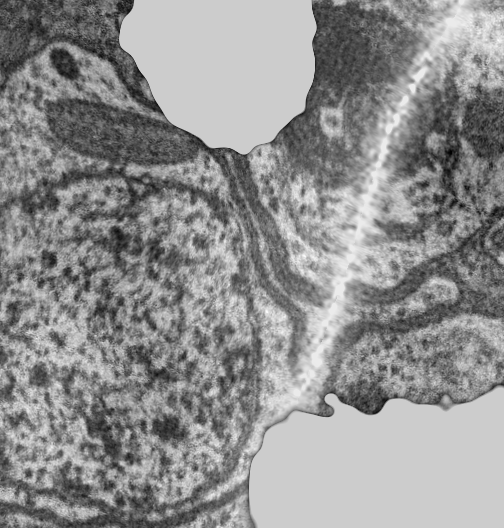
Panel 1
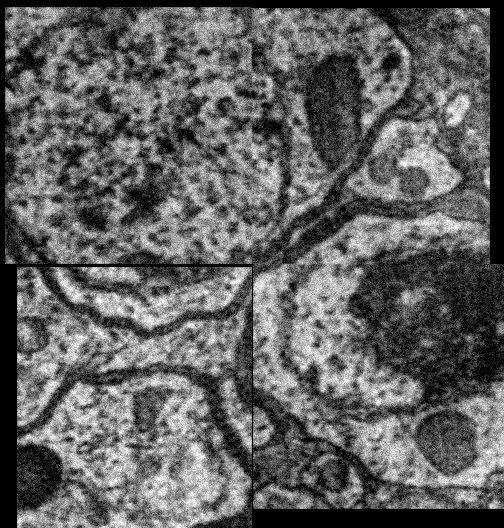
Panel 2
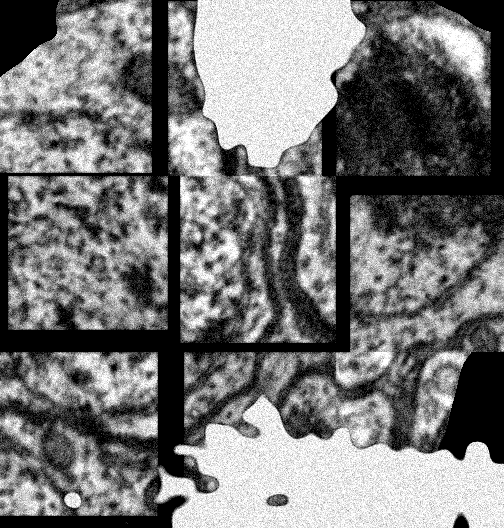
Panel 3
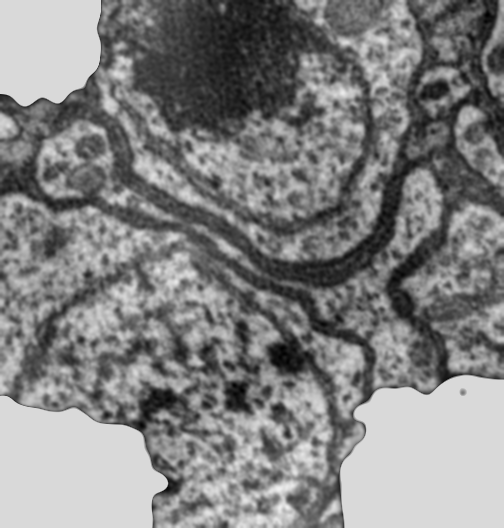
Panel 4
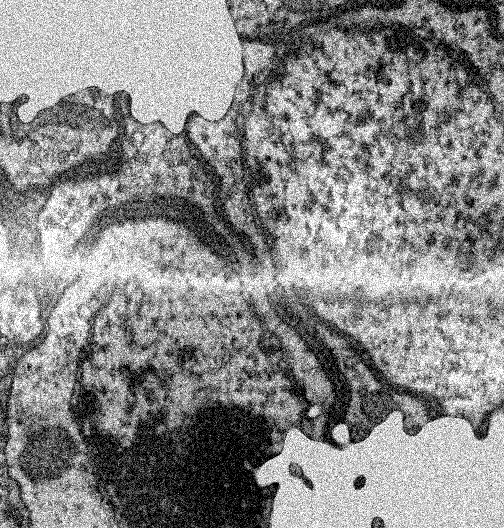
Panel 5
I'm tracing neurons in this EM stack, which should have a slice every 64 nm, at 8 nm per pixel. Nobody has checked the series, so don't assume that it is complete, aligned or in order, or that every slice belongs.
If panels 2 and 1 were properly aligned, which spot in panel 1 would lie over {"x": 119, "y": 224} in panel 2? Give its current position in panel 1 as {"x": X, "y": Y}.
{"x": 174, "y": 407}

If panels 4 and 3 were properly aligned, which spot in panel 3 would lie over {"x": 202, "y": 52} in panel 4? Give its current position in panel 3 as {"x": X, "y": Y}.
{"x": 405, "y": 124}

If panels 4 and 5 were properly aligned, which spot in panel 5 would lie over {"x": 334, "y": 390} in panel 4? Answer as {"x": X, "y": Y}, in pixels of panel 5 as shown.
{"x": 232, "y": 118}

